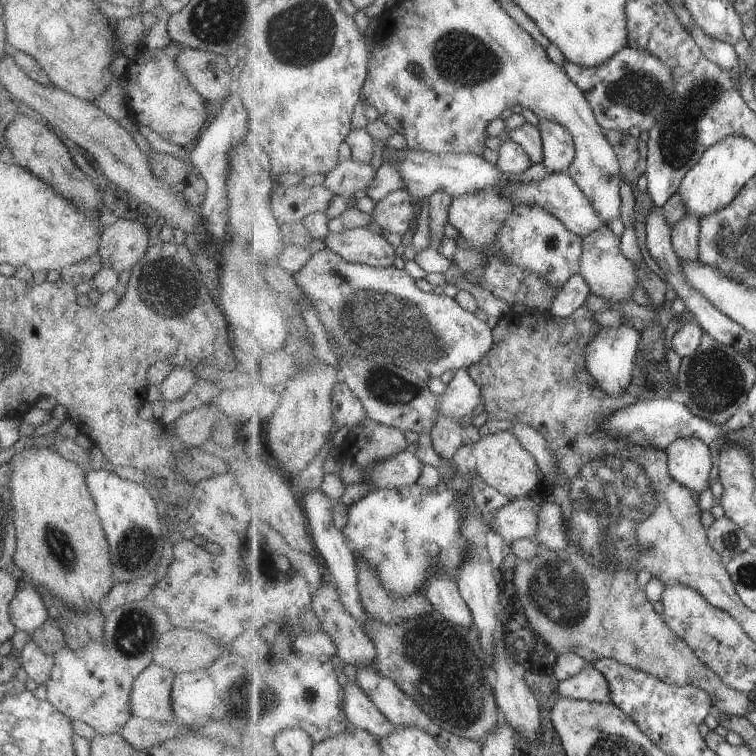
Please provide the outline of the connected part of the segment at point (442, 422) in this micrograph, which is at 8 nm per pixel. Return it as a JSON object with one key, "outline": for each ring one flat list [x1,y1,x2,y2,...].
{"outline":[[440,412,437,424,430,434,432,448,436,454,446,459,453,458,457,454,457,450,463,446,463,430,465,427,459,420]]}

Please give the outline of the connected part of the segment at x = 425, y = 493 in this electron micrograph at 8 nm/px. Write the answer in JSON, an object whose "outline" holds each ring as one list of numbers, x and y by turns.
{"outline":[[439,482,433,488,421,487,419,484,379,489,364,495,363,498,348,506,348,521,343,534,350,544,351,550,358,560,365,558,373,564,373,572,377,568,377,576,383,586,397,596,409,596,413,592,425,592,425,584,433,576,433,572,443,570,445,576,455,578,459,566,467,560,467,540,461,536,461,524,465,506,461,502,465,496,457,496,447,483]]}

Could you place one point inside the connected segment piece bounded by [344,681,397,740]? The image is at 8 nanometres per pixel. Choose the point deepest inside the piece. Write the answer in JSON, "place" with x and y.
{"place":[363,713]}

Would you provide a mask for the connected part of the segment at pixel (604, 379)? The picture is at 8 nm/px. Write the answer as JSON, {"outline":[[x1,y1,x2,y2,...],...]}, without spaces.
{"outline":[[613,326,599,327,597,336,587,344,587,368,601,390,611,396,621,396,633,382,636,360,639,352,642,332,635,327]]}

